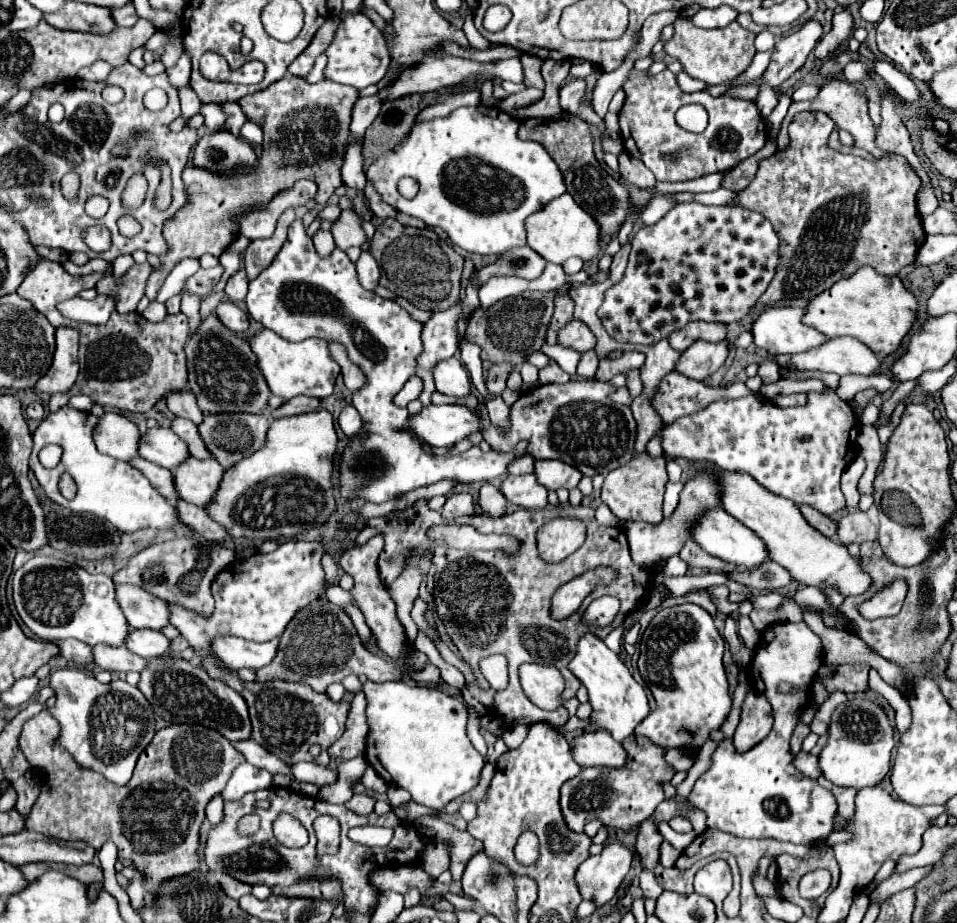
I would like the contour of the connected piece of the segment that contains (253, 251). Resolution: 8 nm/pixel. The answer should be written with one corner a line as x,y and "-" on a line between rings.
285,211
277,223
273,237
249,243
247,251
243,253
243,267
247,271
247,279
259,275
259,271
263,271
263,267
267,267
267,263
271,263
271,259
279,253
279,247
287,239
287,229
293,221
295,221
295,211

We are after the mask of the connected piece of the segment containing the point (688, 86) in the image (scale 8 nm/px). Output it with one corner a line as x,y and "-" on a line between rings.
677,73
677,79
679,79
679,85
685,89
685,91
701,91
701,89
707,89
707,83
701,81
701,79
695,79
687,73

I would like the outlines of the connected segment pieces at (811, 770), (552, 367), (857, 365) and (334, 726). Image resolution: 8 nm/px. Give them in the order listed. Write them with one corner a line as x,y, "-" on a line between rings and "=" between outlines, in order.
799,751
793,759
793,765
805,775
805,777
811,777
811,779
817,779
821,775
819,767
817,767
817,757
813,753
805,753
805,751
=
551,359
548,366
539,370
538,382
541,385
548,383
564,384
570,381
570,379
570,375
567,375
553,359
=
835,337
823,345
795,355
781,355
781,365
797,371
821,371
837,375
873,375
881,359
853,337
=
211,655
203,657
203,667
213,679
223,679
231,689
235,689
239,695
249,705
249,715
251,715
251,739
259,743
263,749
271,751
273,755
279,755
281,761
285,763
295,763
295,761
311,761
309,747
319,745
321,755
315,757
313,761
319,765
329,765
329,753
327,749
343,735
347,715
351,709
349,701
331,701
327,693
317,693
311,687
295,681
285,681
285,679
273,679
267,683
243,683
239,675
231,669
217,667
215,659

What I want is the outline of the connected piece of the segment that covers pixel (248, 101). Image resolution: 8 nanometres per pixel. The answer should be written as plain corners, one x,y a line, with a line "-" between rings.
289,73
283,79
271,83
265,91
241,97
237,103
241,105
249,121
263,119
265,137
261,161
255,169
243,169
233,175
211,175
203,169
187,165
181,175
187,201
163,225
167,253
159,255
161,265
151,271
145,285
145,295
153,301
163,279
181,259
199,259
207,253
213,257
221,257
227,245
237,237
237,225
231,221
231,217
253,207
263,207
275,193
291,187
295,181
317,179
319,191
315,195
315,201
323,205
333,195
333,191
343,185
343,163
339,163
339,159
347,141
347,127
357,99
359,91
353,87
331,81
319,81
311,85

